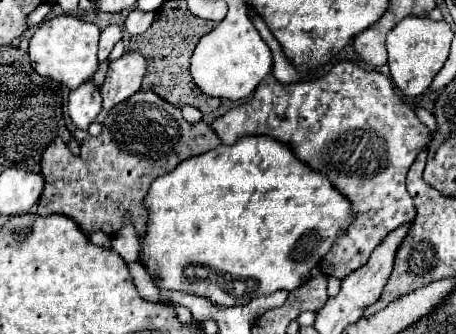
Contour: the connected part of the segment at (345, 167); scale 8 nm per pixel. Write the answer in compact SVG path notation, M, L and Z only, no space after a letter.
M339 60L331 66L329 72L307 82L279 84L275 76L267 76L247 102L219 116L213 122L213 130L217 132L223 144L233 144L237 138L247 134L267 134L285 142L299 160L327 174L331 184L355 204L355 222L349 226L347 232L339 236L339 240L325 258L335 264L335 270L331 274L337 278L345 278L349 272L363 266L369 260L375 246L391 230L405 222L411 222L417 214L415 204L409 192L405 190L405 178L417 152L429 144L431 132L425 124L419 122L413 108L403 101L387 76L383 76L377 70L363 68L359 62Z

